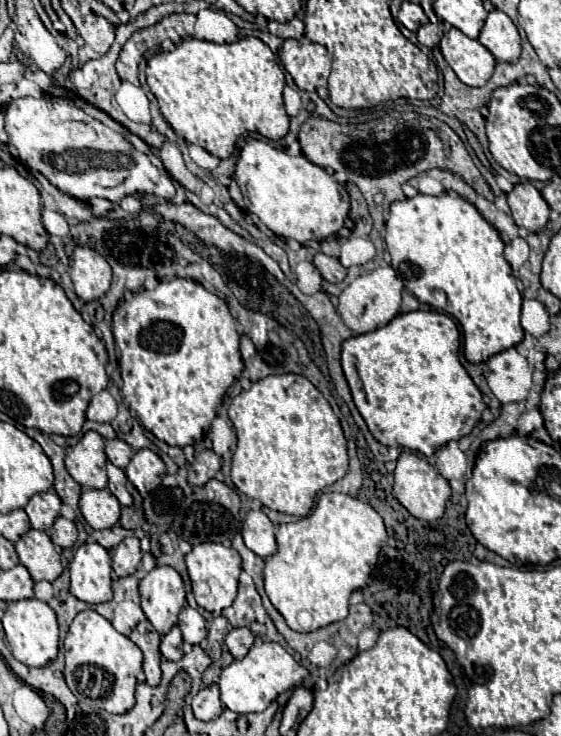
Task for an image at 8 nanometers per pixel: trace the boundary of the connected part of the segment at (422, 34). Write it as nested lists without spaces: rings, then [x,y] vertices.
[[[427,23],[427,25],[419,27],[419,31],[417,31],[417,39],[425,47],[435,47],[439,37],[443,37],[443,31],[439,29],[439,25],[433,25],[433,23]]]

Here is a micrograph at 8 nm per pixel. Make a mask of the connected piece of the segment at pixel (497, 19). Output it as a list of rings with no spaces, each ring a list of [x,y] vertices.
[[[493,9],[479,33],[479,43],[483,43],[497,61],[517,63],[521,55],[521,37],[515,23],[499,9]]]

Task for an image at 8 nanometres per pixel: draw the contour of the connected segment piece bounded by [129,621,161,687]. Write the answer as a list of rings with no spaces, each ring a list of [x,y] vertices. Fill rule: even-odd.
[[[141,621],[133,633],[129,635],[129,639],[143,651],[145,659],[143,659],[143,671],[147,675],[147,683],[149,685],[159,685],[161,681],[161,669],[159,669],[159,661],[161,661],[161,653],[159,653],[159,643],[161,637],[159,633],[153,629],[153,625],[149,621]]]

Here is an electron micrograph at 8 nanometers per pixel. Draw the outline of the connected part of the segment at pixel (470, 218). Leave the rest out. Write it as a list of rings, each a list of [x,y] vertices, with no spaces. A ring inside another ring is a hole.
[[[445,191],[439,197],[417,193],[413,199],[395,201],[385,223],[385,243],[391,255],[391,267],[401,277],[405,287],[421,303],[445,311],[461,323],[463,347],[469,363],[483,363],[523,339],[523,329],[519,325],[521,293],[515,285],[511,265],[503,257],[505,243],[499,231],[483,219],[469,199],[457,195],[455,191]]]

